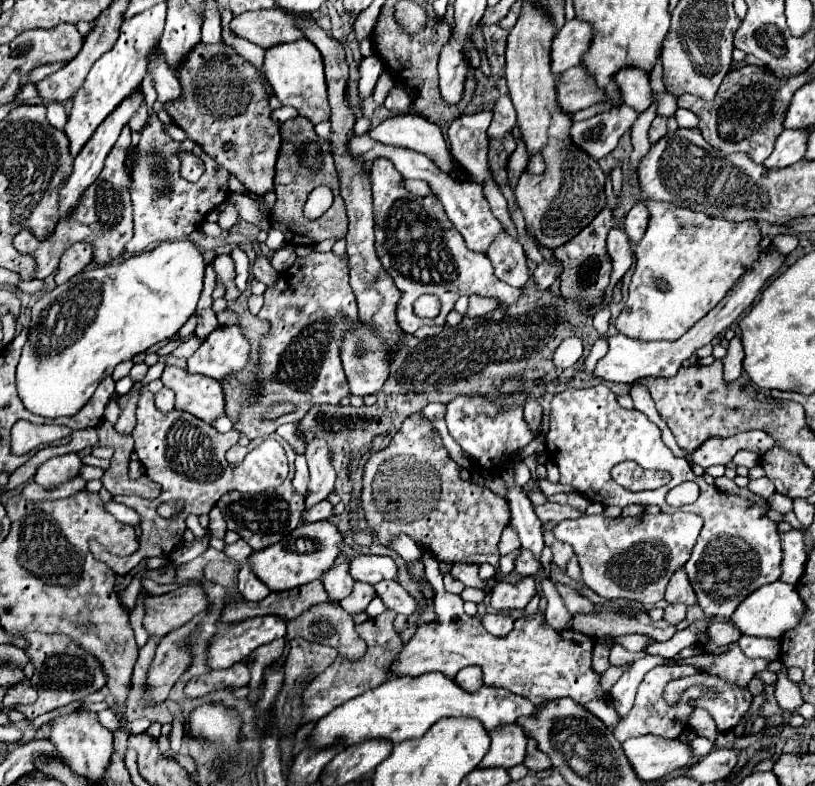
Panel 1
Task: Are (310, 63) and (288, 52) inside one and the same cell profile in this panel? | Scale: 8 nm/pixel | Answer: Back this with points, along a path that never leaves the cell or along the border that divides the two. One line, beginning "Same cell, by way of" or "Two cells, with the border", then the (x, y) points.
Same cell, by way of (299, 61)

